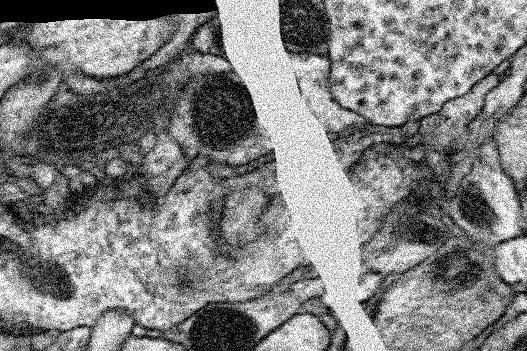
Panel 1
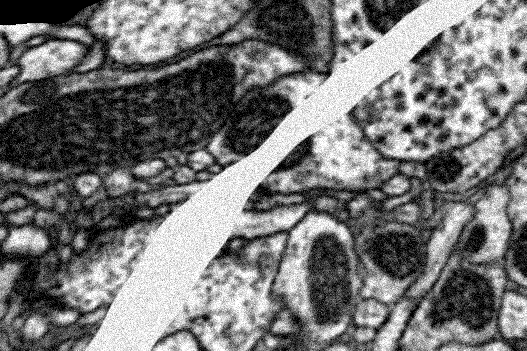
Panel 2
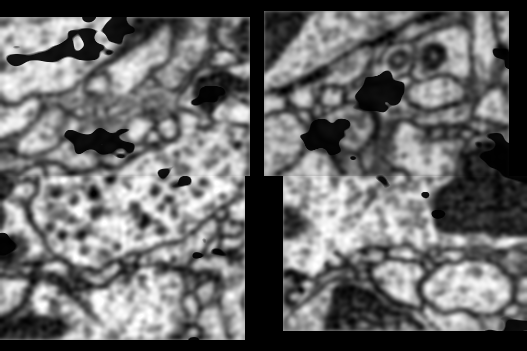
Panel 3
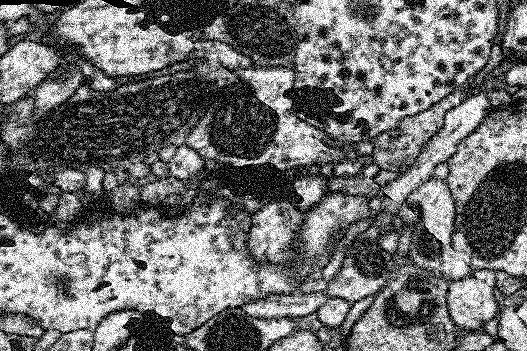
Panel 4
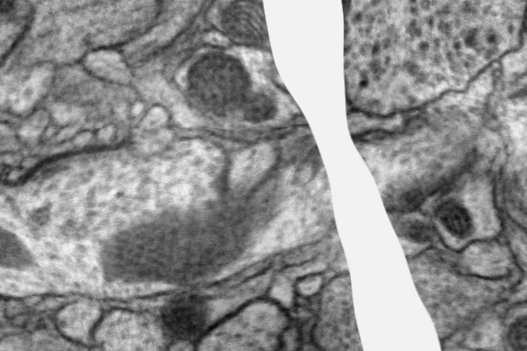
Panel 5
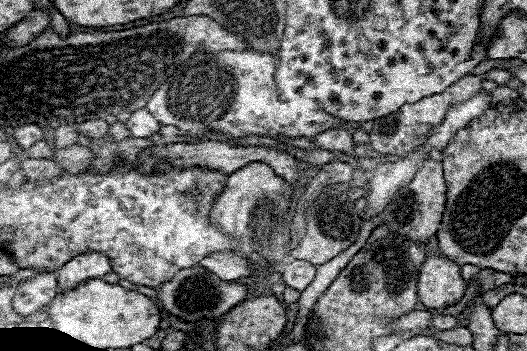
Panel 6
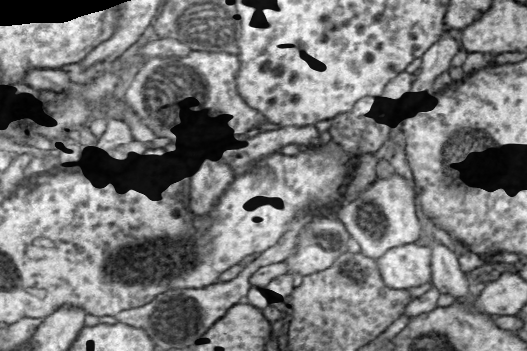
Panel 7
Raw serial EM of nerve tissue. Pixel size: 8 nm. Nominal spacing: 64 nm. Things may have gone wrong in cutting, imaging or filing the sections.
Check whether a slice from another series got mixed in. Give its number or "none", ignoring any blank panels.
none

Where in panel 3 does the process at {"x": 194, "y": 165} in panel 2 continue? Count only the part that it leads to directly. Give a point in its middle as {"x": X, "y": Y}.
{"x": 169, "y": 127}

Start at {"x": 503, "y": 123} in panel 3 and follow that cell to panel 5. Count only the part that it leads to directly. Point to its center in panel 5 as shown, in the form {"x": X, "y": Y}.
{"x": 521, "y": 294}

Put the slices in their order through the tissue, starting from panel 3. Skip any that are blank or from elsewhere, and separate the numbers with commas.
3, 5, 7, 1, 4, 6, 2

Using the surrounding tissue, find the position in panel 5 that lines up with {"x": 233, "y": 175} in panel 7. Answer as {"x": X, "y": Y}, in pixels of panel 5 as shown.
{"x": 276, "y": 169}

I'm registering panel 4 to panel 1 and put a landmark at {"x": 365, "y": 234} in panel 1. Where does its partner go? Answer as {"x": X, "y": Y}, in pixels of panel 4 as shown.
{"x": 331, "y": 263}

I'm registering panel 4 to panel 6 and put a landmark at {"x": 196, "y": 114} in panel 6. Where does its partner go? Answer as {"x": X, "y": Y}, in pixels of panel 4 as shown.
{"x": 240, "y": 151}

